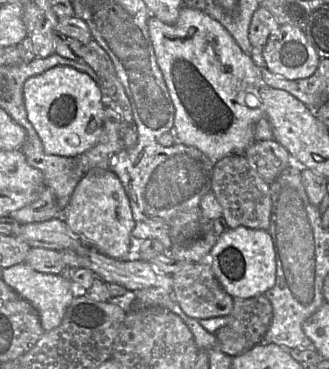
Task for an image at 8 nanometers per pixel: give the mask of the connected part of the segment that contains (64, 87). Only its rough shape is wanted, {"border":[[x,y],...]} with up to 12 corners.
{"border":[[59,65],[27,79],[27,118],[50,155],[102,136],[101,88]]}

